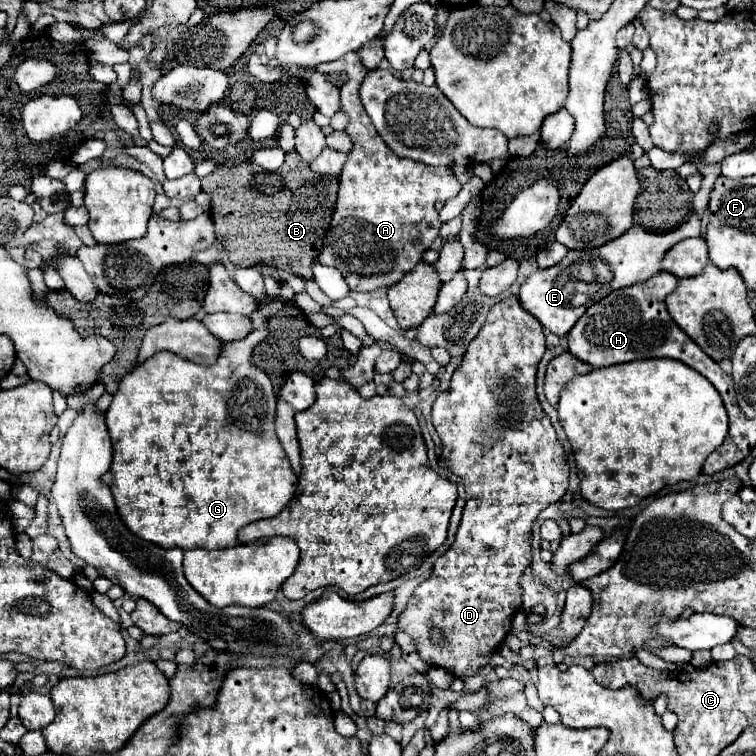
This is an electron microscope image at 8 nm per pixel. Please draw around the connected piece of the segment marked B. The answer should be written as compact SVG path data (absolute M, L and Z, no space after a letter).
M292 150L276 172L260 170L260 166L252 162L232 168L218 166L212 174L202 178L202 190L212 198L210 216L216 234L226 238L226 254L236 268L266 262L294 276L312 280L310 266L320 254L336 204L336 178L330 180L314 174L304 166L296 150Z

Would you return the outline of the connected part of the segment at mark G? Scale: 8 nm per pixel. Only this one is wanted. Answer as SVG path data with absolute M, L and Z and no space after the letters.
M262 326L256 332L250 332L248 338L244 340L234 340L234 342L224 342L220 356L216 360L216 364L212 366L200 366L194 362L188 362L172 352L158 352L156 356L148 358L144 364L136 366L132 372L128 372L128 376L124 376L124 380L118 386L118 392L112 398L110 408L106 410L104 418L106 418L106 426L108 426L108 434L112 440L112 448L114 448L114 460L110 470L102 476L102 482L110 486L114 500L116 500L116 508L124 520L124 524L142 540L154 542L162 548L172 548L178 546L182 550L192 550L192 548L206 548L206 550L222 550L222 548L232 548L236 546L236 534L242 526L262 520L262 518L272 518L276 514L282 512L282 508L292 500L292 496L296 494L296 476L292 472L290 460L286 458L286 452L274 432L274 418L276 418L276 404L278 404L278 396L272 388L270 378L252 364L252 350L256 346L256 342L262 342L268 338L268 328Z

